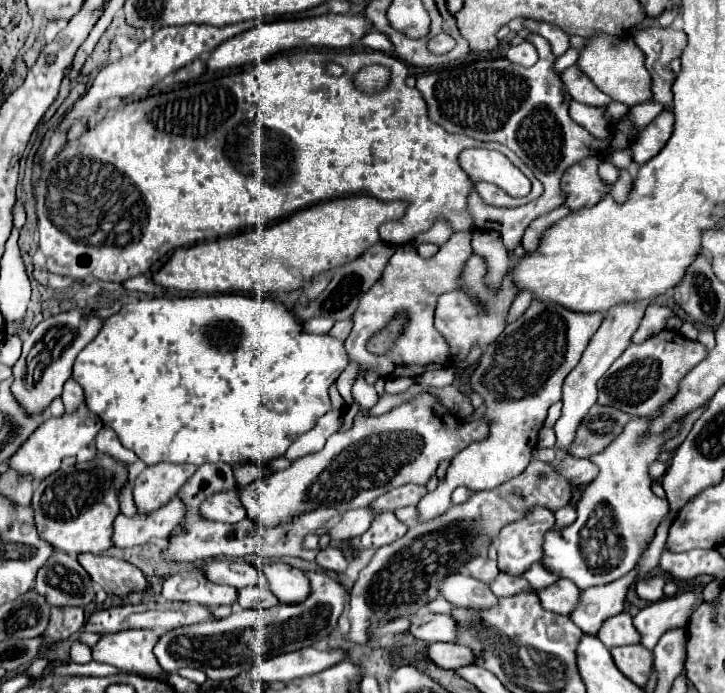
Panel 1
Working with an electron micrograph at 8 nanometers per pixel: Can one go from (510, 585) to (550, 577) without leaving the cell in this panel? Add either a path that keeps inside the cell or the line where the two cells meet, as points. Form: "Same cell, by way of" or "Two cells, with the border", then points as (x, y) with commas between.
Two cells, with the border (523, 577), (526, 580), (528, 580), (532, 588), (535, 588), (536, 592)

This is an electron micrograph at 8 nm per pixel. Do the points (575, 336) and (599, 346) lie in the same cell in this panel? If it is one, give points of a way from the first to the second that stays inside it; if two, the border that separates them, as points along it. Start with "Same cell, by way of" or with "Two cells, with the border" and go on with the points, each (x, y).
Two cells, with the border (560, 404), (564, 380), (578, 365), (588, 347), (589, 341), (596, 333), (596, 330), (602, 325), (605, 313)

